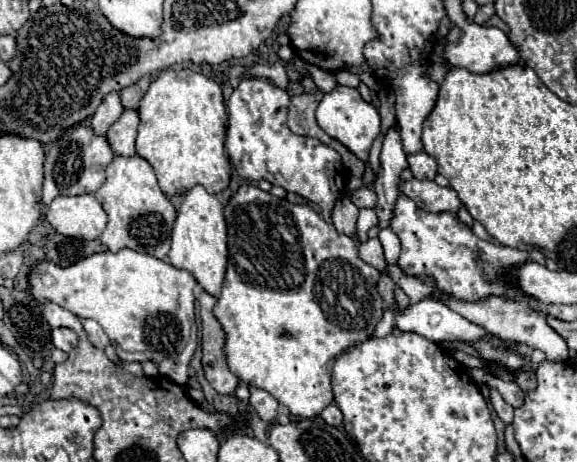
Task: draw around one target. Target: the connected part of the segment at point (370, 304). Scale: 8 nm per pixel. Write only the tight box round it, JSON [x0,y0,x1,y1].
[215,184,383,418]

